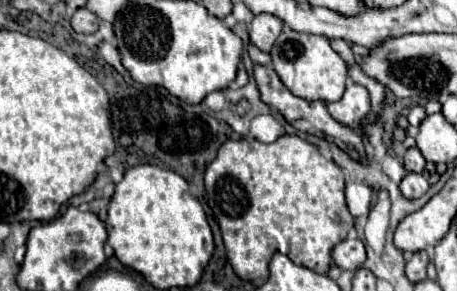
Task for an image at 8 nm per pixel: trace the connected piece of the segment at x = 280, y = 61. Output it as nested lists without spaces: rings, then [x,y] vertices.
[[[284,26],[270,56],[276,74],[292,94],[304,100],[324,100],[324,102],[336,102],[338,98],[342,98],[348,80],[348,66],[340,58],[340,54],[330,46],[330,40],[326,36],[296,32]]]

